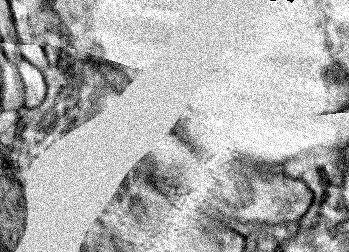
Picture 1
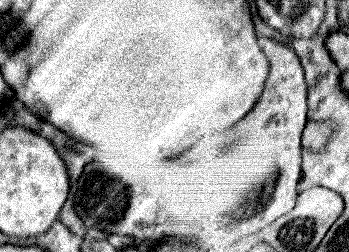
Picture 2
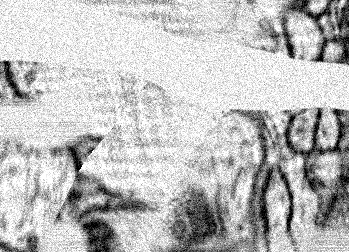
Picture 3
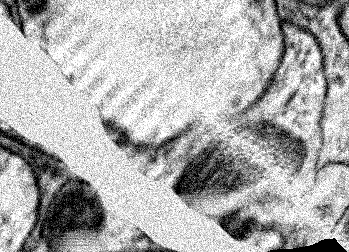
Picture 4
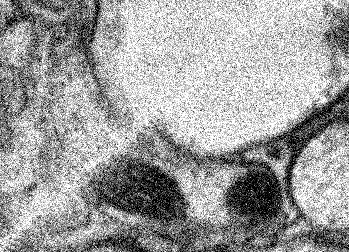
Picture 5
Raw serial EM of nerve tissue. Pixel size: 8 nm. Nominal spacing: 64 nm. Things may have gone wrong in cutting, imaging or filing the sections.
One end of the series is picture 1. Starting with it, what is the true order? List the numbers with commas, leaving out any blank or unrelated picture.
1, 3, 5, 4, 2

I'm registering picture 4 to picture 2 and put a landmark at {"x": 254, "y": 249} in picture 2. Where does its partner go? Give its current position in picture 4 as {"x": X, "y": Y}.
{"x": 262, "y": 212}

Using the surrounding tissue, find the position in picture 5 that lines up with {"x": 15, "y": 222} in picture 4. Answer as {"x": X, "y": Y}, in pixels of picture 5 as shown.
{"x": 308, "y": 193}

